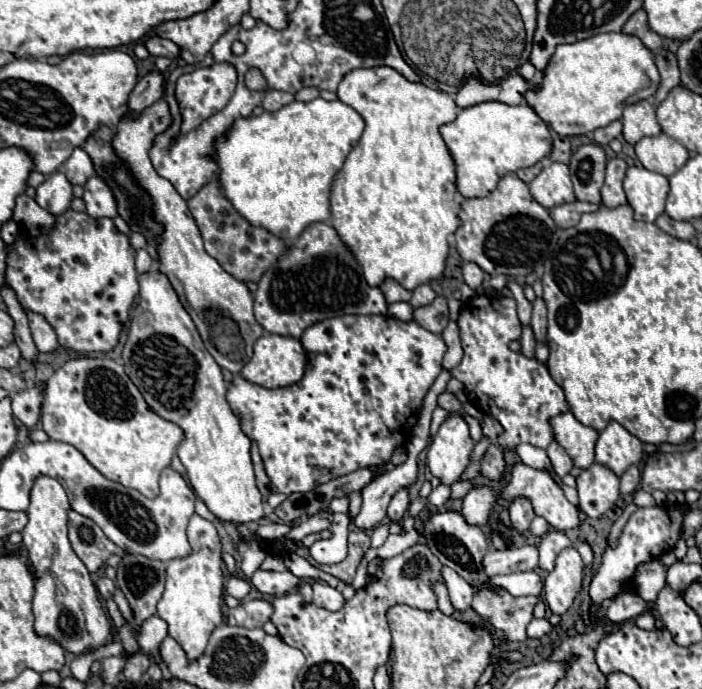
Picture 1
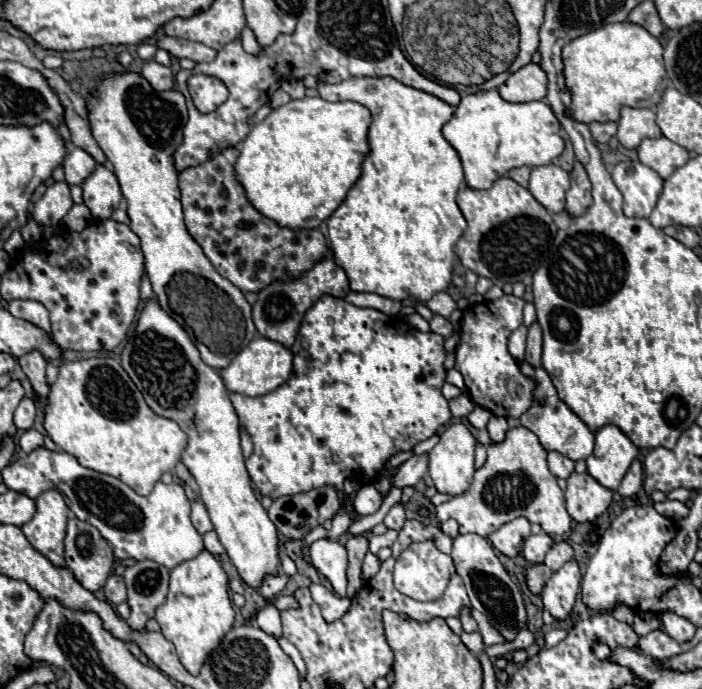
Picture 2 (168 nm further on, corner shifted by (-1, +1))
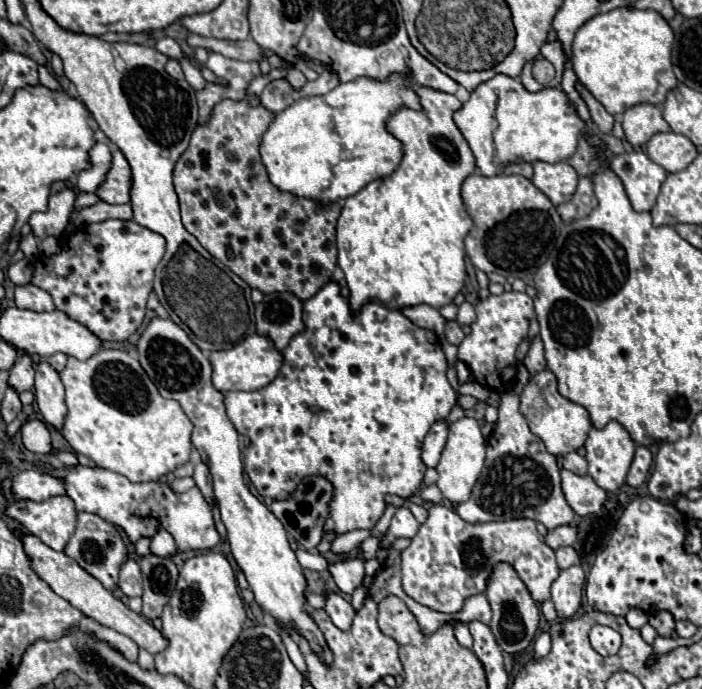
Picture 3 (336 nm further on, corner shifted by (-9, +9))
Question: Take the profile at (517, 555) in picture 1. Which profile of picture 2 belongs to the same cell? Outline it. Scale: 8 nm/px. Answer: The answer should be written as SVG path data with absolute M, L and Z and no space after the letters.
M536 534L536 536L528 536L526 542L524 542L524 552L522 556L532 562L532 564L538 564L544 560L548 548L554 544L554 538L548 536L548 534Z

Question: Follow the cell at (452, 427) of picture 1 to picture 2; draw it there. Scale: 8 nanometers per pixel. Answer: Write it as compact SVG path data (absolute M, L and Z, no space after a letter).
M450 424L442 434L440 434L440 442L432 448L430 452L430 478L436 486L438 492L448 494L448 496L460 496L468 490L468 486L472 484L472 474L475 472L475 447L476 440L470 434L470 430L462 424Z

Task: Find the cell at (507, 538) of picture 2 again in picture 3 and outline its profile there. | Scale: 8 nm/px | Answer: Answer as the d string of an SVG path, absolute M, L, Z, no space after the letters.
M434 504L428 510L428 520L420 526L410 546L402 550L400 558L404 592L438 612L458 612L468 596L484 592L486 580L498 562L510 562L516 568L536 602L550 598L550 586L560 574L554 550L540 540L534 520L516 518L468 524L444 504Z

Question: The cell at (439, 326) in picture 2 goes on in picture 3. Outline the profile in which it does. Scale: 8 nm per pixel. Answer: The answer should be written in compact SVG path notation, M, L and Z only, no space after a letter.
M448 320L446 322L446 330L444 330L444 336L448 342L452 344L460 344L460 340L464 340L464 332L460 328L460 324L456 320Z

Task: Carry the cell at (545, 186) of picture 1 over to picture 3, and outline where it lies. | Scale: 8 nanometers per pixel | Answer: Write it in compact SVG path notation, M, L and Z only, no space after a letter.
M534 162L534 186L542 190L554 206L566 202L576 192L578 174L576 170L566 162Z

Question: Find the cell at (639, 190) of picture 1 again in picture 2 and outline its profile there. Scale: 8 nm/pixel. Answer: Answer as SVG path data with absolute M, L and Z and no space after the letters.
M618 162L612 180L624 196L624 214L630 218L648 218L662 192L664 180L640 162Z

